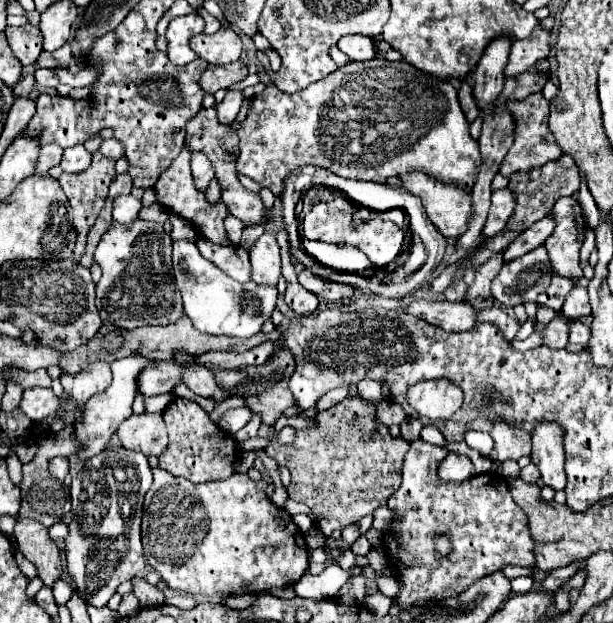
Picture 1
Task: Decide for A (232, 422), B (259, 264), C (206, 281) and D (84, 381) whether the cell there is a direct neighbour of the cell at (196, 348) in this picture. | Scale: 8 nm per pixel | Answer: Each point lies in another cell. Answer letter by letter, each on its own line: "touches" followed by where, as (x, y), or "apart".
A: apart
B: apart
C: touches (215, 334)
D: touches (90, 363)

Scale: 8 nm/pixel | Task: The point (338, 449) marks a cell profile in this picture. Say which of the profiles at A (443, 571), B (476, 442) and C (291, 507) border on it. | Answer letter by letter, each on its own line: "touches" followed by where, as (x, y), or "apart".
A: touches (401, 474)
B: apart
C: touches (301, 502)

